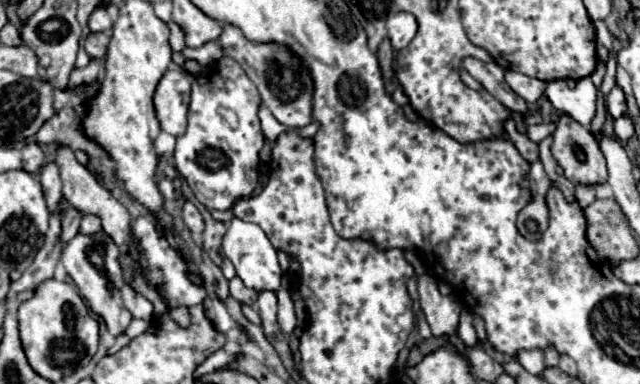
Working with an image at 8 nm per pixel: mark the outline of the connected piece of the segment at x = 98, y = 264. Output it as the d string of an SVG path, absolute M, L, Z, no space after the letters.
M97 232L93 236L77 234L69 244L63 246L63 256L61 256L61 264L77 284L79 294L87 300L89 308L103 318L103 322L107 324L107 332L111 336L121 336L133 318L131 312L125 310L121 302L121 288L125 282L121 276L117 256L119 256L119 248L105 232Z

